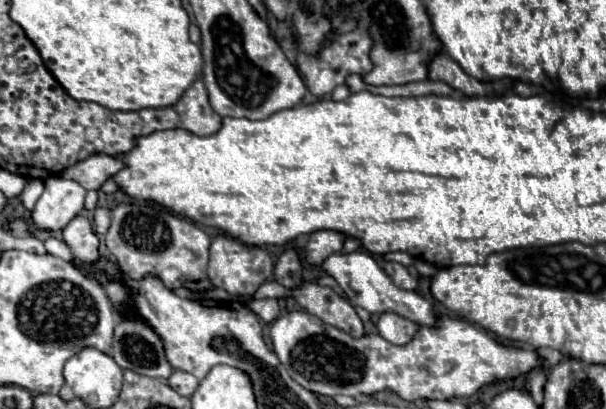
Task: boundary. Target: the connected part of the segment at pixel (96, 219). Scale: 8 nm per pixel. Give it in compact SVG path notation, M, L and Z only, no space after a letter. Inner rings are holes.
M97 207L95 215L93 215L93 229L95 229L95 233L97 235L105 235L107 229L109 229L109 223L111 223L111 211Z

